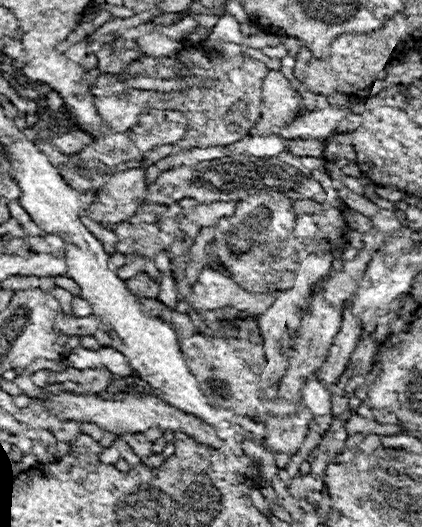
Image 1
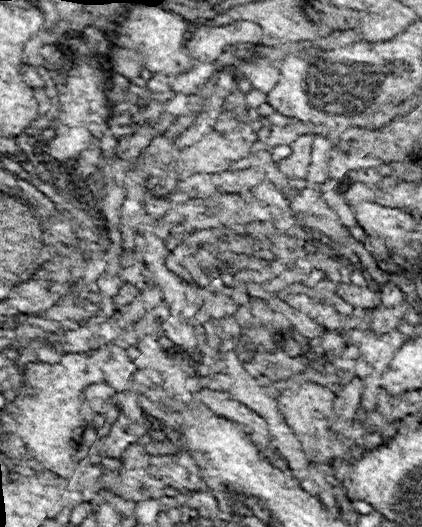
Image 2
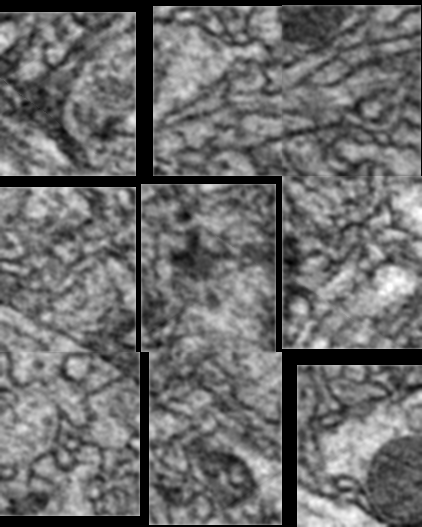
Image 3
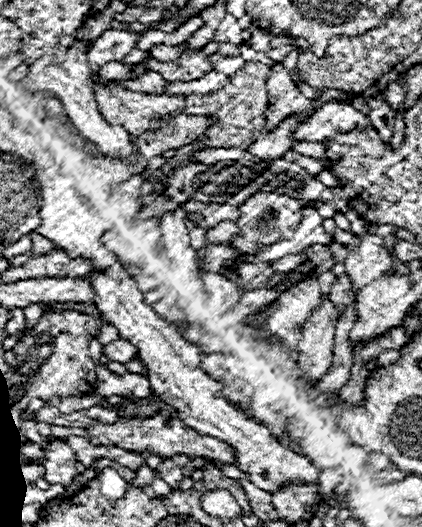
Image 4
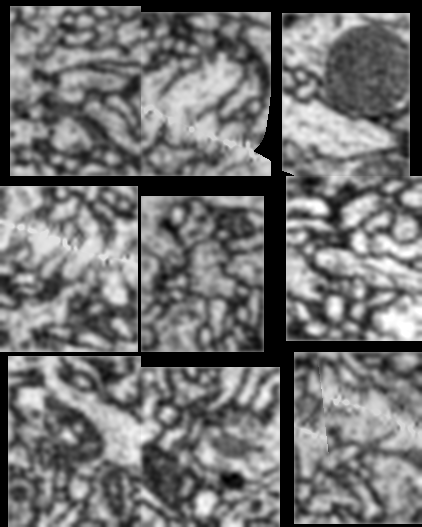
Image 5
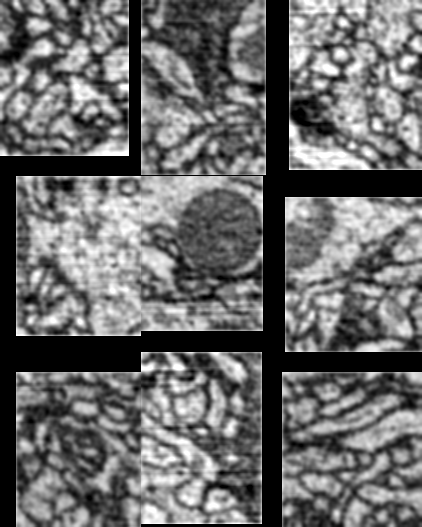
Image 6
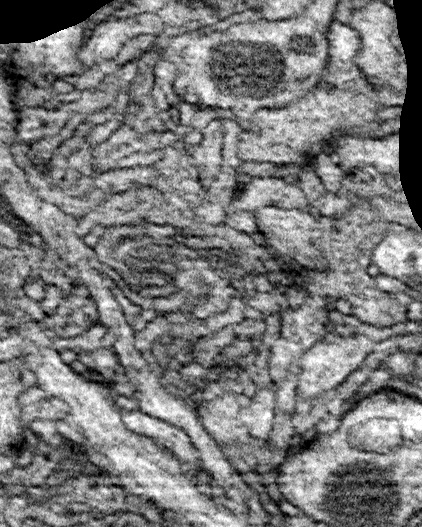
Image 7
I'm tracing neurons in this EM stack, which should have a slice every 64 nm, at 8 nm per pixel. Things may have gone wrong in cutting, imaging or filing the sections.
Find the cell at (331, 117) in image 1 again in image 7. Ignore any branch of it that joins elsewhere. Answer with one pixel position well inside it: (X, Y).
(265, 192)

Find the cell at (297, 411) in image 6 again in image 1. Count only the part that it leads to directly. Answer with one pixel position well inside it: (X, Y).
(279, 106)

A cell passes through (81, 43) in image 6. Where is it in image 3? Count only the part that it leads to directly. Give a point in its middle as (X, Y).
(344, 281)

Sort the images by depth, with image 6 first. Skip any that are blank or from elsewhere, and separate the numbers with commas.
6, 3, 5, 2, 7, 4, 1

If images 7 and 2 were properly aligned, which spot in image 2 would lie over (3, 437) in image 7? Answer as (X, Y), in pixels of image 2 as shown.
(63, 429)

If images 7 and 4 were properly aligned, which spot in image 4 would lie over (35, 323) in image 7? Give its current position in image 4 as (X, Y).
(119, 261)

